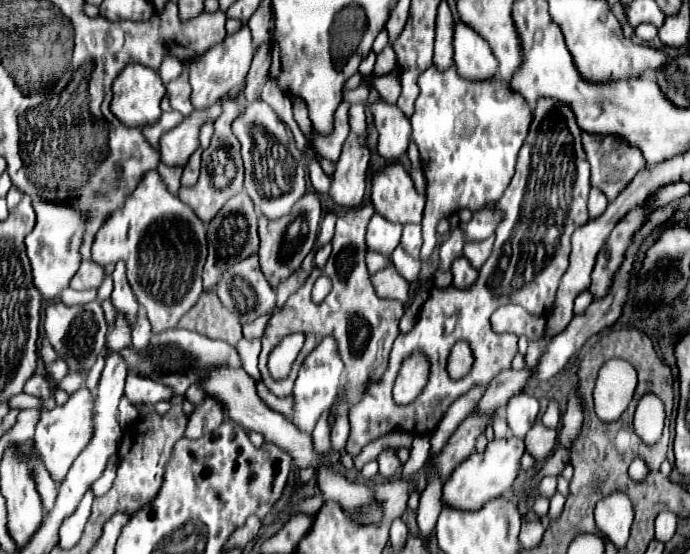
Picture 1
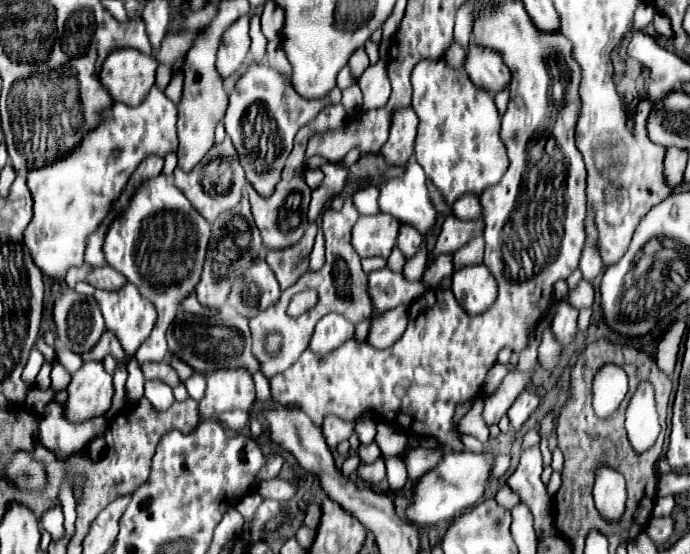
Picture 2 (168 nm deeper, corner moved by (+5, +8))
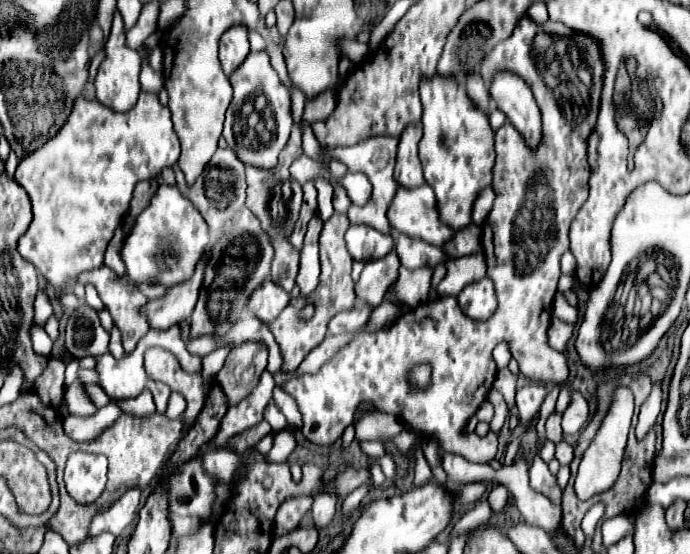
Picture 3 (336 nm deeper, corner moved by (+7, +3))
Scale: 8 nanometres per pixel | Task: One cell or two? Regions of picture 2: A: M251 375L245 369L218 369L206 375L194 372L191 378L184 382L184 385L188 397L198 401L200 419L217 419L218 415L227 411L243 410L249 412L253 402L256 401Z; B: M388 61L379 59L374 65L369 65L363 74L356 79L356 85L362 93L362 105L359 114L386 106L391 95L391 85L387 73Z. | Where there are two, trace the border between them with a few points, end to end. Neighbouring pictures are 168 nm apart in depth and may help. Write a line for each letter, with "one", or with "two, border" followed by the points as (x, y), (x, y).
A: two, border (205, 375), (205, 389), (199, 401)
B: one

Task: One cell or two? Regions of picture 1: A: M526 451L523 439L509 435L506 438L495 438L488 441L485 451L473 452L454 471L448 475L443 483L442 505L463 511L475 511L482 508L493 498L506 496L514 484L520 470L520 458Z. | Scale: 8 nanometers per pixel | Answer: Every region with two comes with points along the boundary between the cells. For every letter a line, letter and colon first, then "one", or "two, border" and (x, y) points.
A: one

